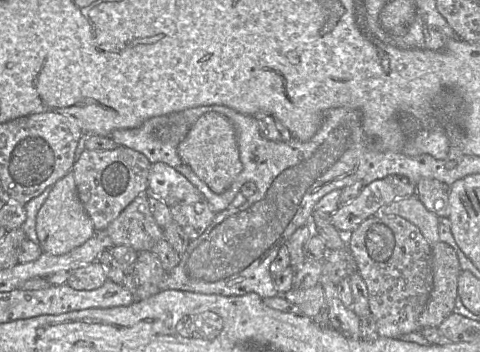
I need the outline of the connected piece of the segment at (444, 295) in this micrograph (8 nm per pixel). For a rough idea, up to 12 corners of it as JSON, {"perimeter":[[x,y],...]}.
{"perimeter":[[431,247],[433,288],[419,317],[438,328],[453,313],[462,271],[452,247]]}

